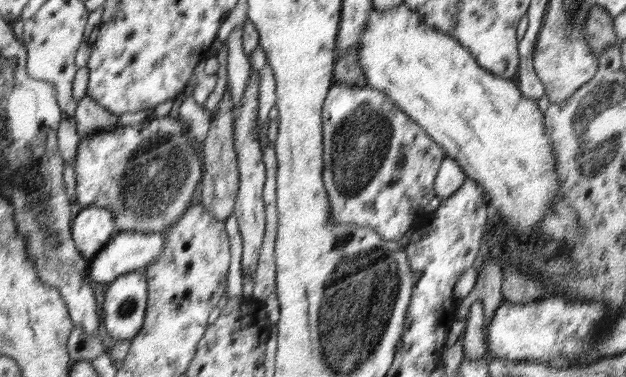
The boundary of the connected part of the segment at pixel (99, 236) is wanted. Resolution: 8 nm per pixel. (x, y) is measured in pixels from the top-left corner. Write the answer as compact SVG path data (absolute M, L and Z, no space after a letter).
M86 206L79 214L75 213L75 220L71 223L75 246L88 262L113 238L114 231L113 213L98 206Z

